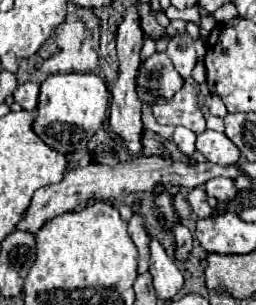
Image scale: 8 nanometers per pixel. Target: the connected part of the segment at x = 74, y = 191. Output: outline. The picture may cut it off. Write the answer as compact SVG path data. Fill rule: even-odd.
M138 157L126 163L116 163L116 165L106 165L106 163L88 163L84 167L78 167L74 171L68 171L64 175L64 179L56 185L48 185L42 187L34 193L32 203L24 215L24 219L18 223L16 229L22 231L30 231L36 233L40 231L40 227L44 223L48 223L48 219L54 219L56 215L64 215L68 211L76 211L84 205L86 199L96 197L96 199L114 199L120 197L122 193L132 193L132 191L156 191L158 187L202 187L206 181L224 175L230 179L236 179L240 175L238 165L230 165L230 167L222 167L222 165L214 165L214 163L174 163L170 157Z

